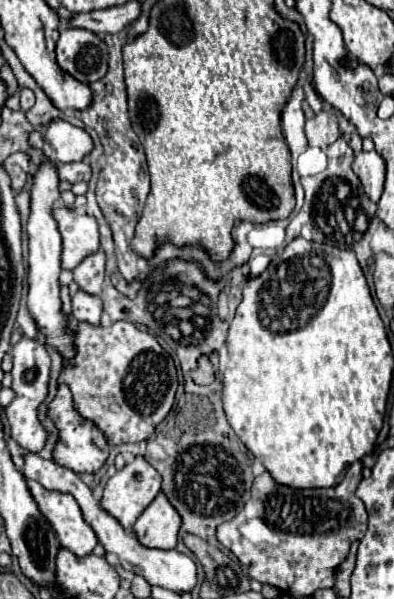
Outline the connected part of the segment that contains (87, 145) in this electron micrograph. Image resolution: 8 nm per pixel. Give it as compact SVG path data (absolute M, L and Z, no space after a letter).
M56 119L30 133L30 147L42 151L52 163L72 163L82 161L92 151L92 139L84 129Z

